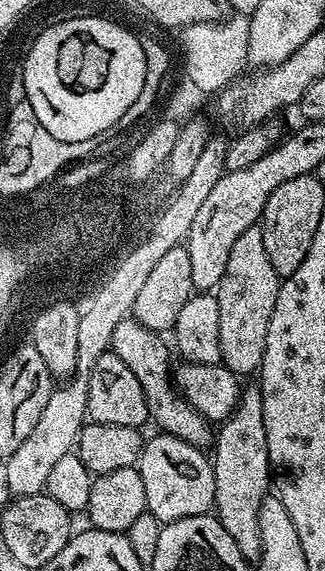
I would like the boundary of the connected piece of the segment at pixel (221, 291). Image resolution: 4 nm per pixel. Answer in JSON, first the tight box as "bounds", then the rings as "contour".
{"bounds":[215,225,278,376],"contour":[[[255,225],[231,244],[227,272],[223,272],[223,280],[215,291],[219,304],[221,365],[231,373],[246,376],[260,371],[263,348],[267,348],[267,324],[271,324],[271,312],[275,312],[278,285],[275,268],[271,268],[271,260],[267,260],[267,248],[263,248],[263,232],[260,225]]]}

